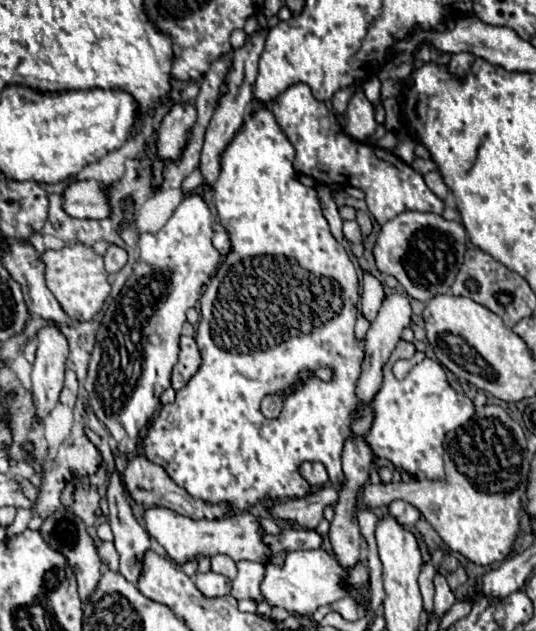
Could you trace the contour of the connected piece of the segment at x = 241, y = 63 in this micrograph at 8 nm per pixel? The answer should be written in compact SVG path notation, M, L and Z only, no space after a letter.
M257 30L253 36L247 38L245 46L233 52L233 64L225 76L225 82L229 86L229 94L225 94L221 98L221 102L215 108L215 114L207 126L207 134L205 134L205 144L203 144L203 152L201 152L201 172L203 172L203 180L207 184L213 184L219 176L219 160L221 160L221 152L225 150L225 146L231 142L231 138L237 134L237 130L243 124L243 116L247 106L251 104L253 98L253 86L255 86L255 78L257 78L257 64L259 64L259 56L263 52L263 44L265 44L265 36L267 30Z

